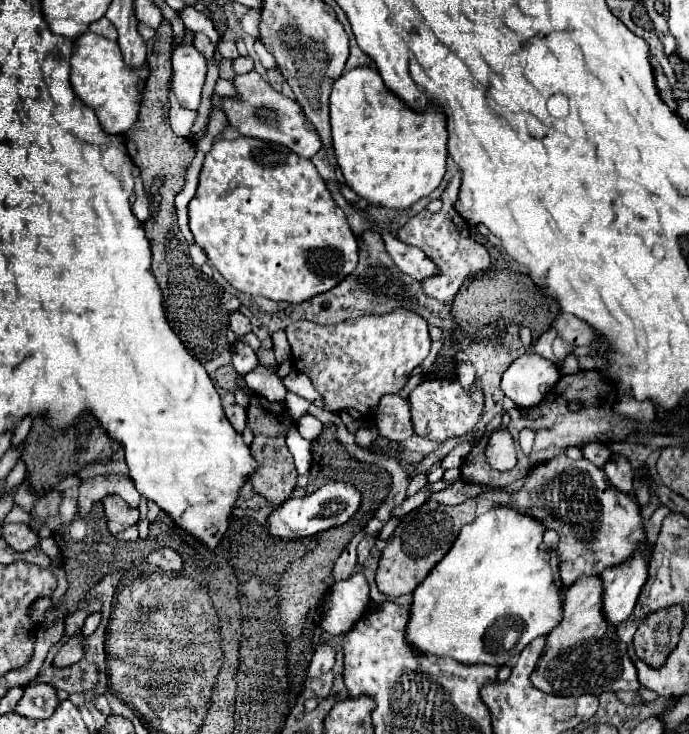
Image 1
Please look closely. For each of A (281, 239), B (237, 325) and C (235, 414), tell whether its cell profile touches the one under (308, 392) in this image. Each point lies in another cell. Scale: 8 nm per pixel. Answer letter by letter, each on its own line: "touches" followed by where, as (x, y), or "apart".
A: apart
B: apart
C: apart

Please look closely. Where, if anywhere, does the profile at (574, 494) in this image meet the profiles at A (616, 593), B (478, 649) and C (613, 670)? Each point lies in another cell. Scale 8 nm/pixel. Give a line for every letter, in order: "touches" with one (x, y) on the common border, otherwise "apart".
A: touches (624, 563)
B: touches (525, 515)
C: touches (577, 579)

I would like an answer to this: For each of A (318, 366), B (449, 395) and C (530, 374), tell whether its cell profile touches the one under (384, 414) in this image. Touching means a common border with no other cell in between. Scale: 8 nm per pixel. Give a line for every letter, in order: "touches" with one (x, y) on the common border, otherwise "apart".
A: touches (379, 400)
B: touches (410, 416)
C: apart

